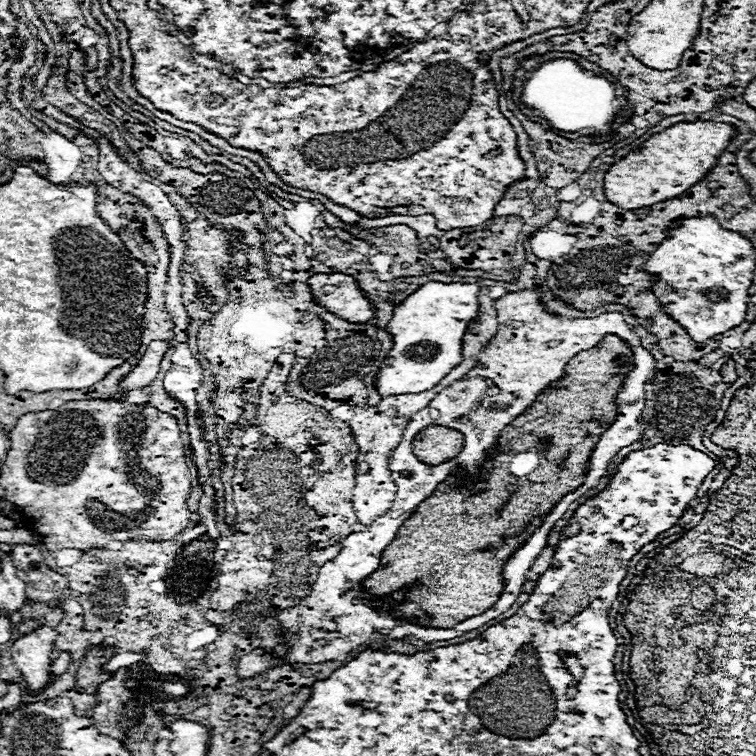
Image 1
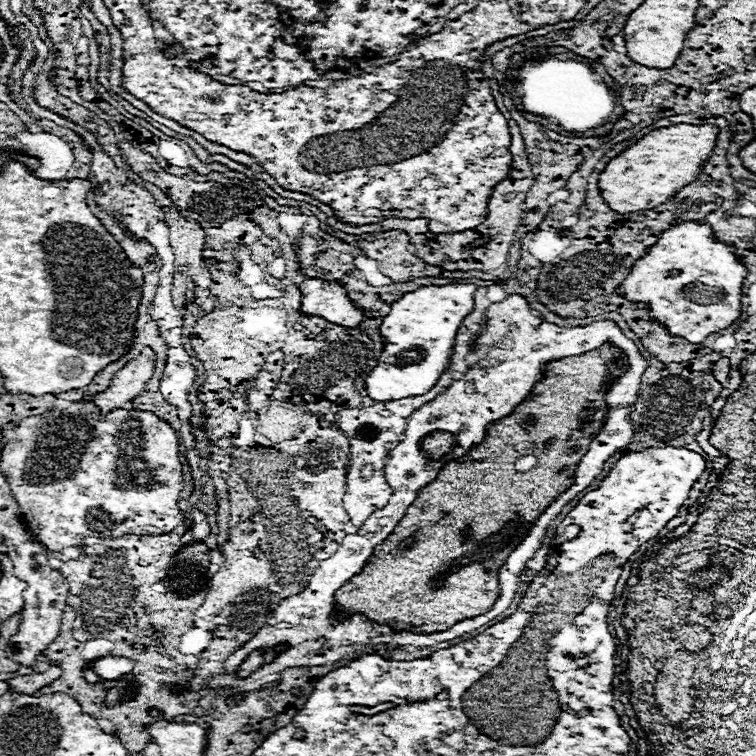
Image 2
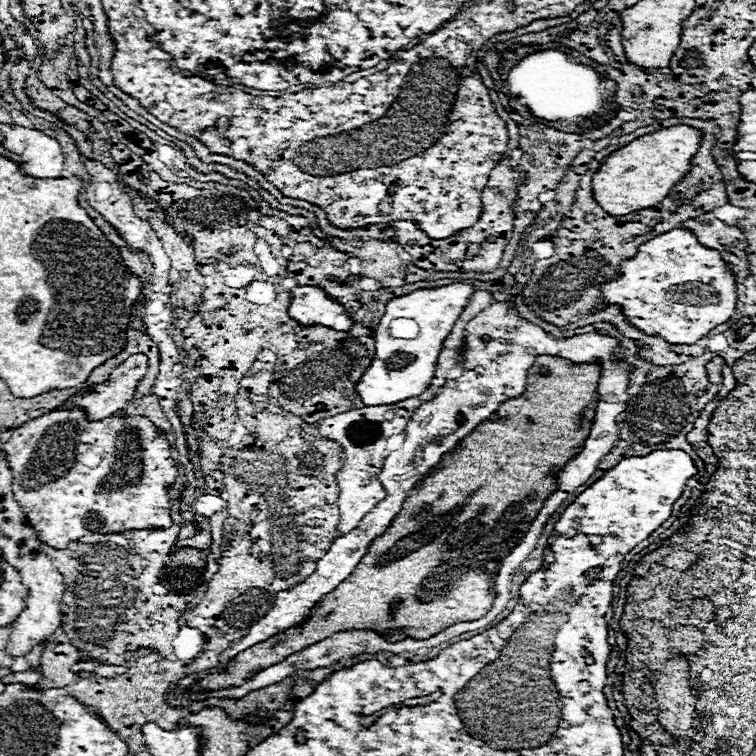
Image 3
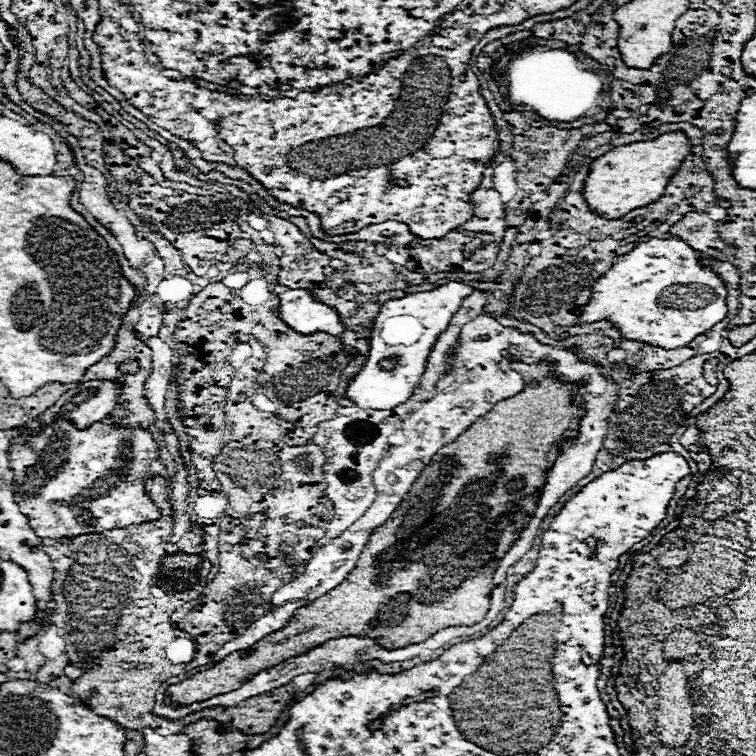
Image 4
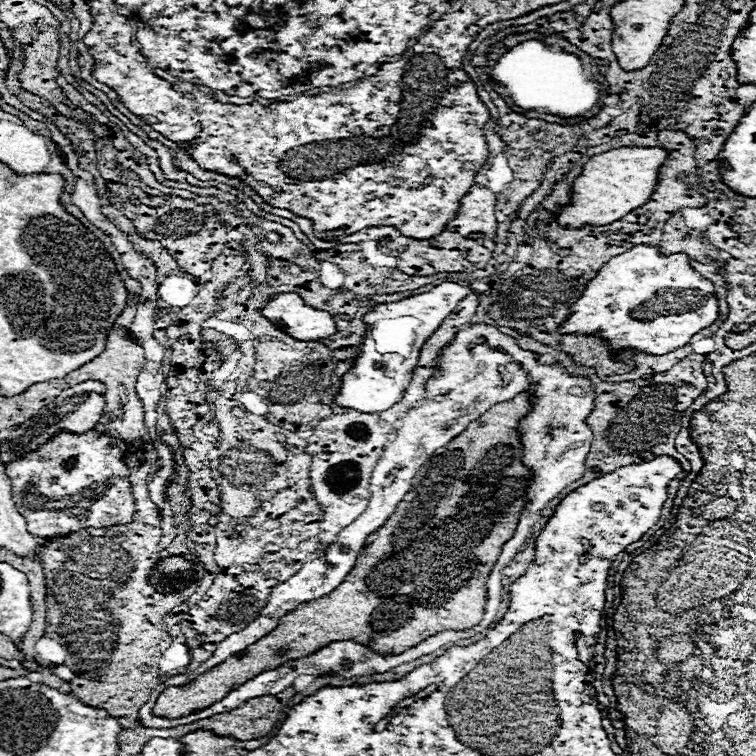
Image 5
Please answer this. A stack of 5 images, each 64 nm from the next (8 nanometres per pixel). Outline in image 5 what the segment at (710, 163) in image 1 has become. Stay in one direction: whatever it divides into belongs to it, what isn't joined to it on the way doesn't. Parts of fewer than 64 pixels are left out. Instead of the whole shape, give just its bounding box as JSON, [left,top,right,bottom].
[558,146,668,228]

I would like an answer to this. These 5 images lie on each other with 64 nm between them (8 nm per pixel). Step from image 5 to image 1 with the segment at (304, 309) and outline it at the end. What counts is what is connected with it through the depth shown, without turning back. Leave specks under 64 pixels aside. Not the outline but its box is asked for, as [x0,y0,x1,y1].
[308,272,376,322]

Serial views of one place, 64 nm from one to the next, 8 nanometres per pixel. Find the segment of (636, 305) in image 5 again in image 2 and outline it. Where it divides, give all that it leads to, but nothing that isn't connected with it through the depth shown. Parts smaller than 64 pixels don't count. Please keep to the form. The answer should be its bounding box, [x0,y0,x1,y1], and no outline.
[616,222,744,344]

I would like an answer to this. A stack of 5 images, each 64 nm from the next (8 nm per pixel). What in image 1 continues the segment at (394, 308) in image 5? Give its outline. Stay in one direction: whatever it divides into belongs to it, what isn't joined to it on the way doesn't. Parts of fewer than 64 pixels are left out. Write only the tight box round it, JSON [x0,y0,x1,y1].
[376,282,480,398]

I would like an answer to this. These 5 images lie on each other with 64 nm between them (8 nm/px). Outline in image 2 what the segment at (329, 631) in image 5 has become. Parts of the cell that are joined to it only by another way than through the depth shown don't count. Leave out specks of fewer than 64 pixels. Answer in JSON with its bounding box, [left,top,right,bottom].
[238,344,624,678]

